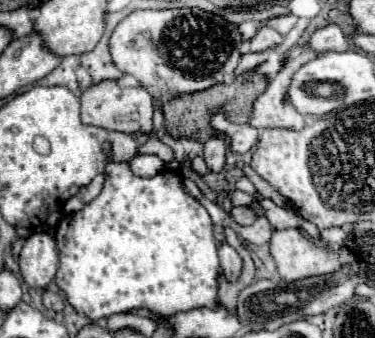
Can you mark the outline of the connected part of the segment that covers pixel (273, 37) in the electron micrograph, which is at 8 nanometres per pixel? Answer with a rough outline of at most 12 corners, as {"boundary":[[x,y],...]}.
{"boundary":[[263,25],[251,39],[251,51],[265,51],[283,41],[281,33]]}

